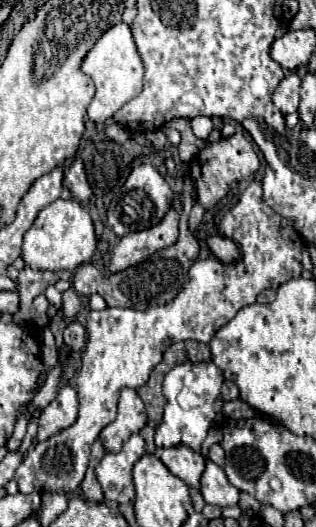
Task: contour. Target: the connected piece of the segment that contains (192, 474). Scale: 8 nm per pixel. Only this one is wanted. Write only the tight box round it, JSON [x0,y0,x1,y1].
[160,445,204,487]

